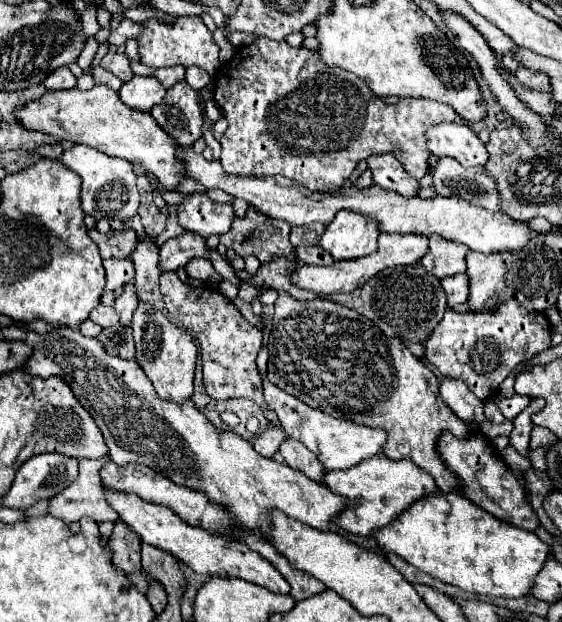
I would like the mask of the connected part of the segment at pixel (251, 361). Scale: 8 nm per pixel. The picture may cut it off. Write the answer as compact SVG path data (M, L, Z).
M162 273L160 275L160 293L166 303L166 309L170 317L174 317L180 325L186 327L186 331L198 339L200 353L202 353L202 373L204 373L204 387L206 393L214 401L226 401L226 399L238 399L246 397L258 403L264 417L278 425L276 413L264 405L262 397L262 379L256 369L256 355L262 347L262 331L254 325L250 325L238 307L226 299L220 291L206 289L206 287L190 287L178 279L176 273Z

